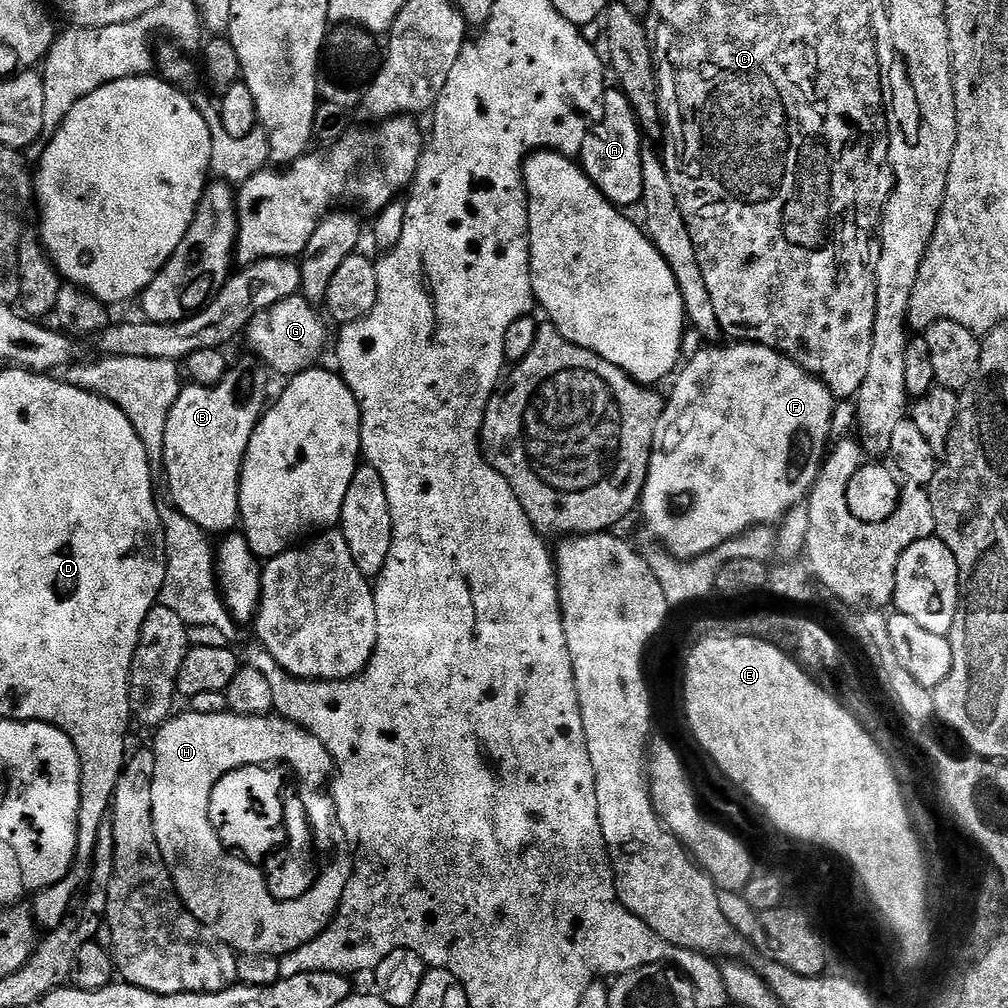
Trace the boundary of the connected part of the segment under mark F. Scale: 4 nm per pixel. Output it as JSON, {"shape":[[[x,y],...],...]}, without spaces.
{"shape":[[[728,342],[725,348],[704,348],[701,352],[696,352],[692,357],[679,369],[678,375],[675,377],[676,385],[672,388],[672,393],[667,393],[666,403],[664,405],[664,413],[660,415],[660,427],[658,429],[658,439],[655,448],[652,449],[652,461],[648,467],[648,477],[644,483],[644,492],[640,496],[640,503],[638,505],[638,512],[644,515],[644,524],[648,527],[648,532],[652,536],[657,536],[660,539],[659,547],[663,549],[664,552],[671,556],[676,557],[677,560],[682,561],[693,561],[699,557],[707,557],[710,552],[714,551],[715,548],[723,549],[729,541],[733,541],[736,537],[743,535],[745,532],[751,530],[754,527],[760,525],[775,525],[777,522],[783,521],[784,517],[788,515],[789,512],[793,511],[797,506],[803,505],[807,501],[812,487],[816,485],[816,479],[820,476],[820,470],[824,466],[824,461],[826,459],[826,453],[830,448],[830,441],[833,439],[832,436],[832,411],[838,407],[837,401],[832,395],[832,391],[828,389],[827,386],[823,384],[817,376],[811,376],[811,374],[804,369],[802,366],[798,366],[795,360],[791,360],[790,357],[784,356],[778,350],[773,348],[767,348],[761,344],[750,344],[747,342]]]}

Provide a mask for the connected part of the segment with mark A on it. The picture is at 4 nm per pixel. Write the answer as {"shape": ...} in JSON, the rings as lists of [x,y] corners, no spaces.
{"shape":[[[619,90],[605,91],[602,115],[604,117],[601,118],[600,125],[598,120],[589,131],[586,142],[582,142],[578,163],[609,202],[621,210],[628,210],[631,204],[639,205],[642,201],[642,150],[645,147],[640,141],[642,125],[636,109],[628,101],[628,95]]]}

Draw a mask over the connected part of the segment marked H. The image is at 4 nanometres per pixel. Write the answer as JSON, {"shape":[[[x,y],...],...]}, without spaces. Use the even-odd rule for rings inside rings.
{"shape":[[[185,710],[184,713],[179,716],[179,714],[173,715],[171,718],[164,721],[159,728],[155,729],[154,736],[156,736],[156,745],[154,745],[154,751],[156,757],[154,758],[154,774],[152,775],[152,785],[150,786],[150,806],[152,807],[152,821],[154,822],[154,838],[158,844],[158,850],[162,856],[162,862],[168,868],[168,876],[172,880],[172,886],[176,889],[176,895],[179,896],[180,901],[184,904],[190,914],[194,914],[194,918],[203,924],[213,936],[218,937],[218,939],[223,942],[223,944],[228,945],[233,952],[239,954],[245,952],[246,954],[270,954],[271,956],[279,956],[281,958],[287,957],[294,950],[298,950],[303,946],[303,944],[309,944],[311,940],[319,936],[325,928],[328,927],[328,919],[335,916],[337,908],[340,906],[340,899],[344,893],[344,887],[348,884],[348,876],[343,871],[346,864],[339,862],[342,852],[341,838],[343,837],[343,831],[339,825],[338,810],[336,809],[336,804],[332,800],[332,794],[329,788],[330,775],[328,776],[328,771],[331,773],[333,771],[334,765],[332,762],[332,755],[326,750],[326,746],[322,746],[322,742],[318,738],[314,738],[308,733],[305,728],[300,728],[296,724],[291,724],[289,720],[285,720],[283,716],[279,714],[269,714],[266,716],[239,716],[236,712],[222,712],[218,714],[198,714],[191,710]],[[287,762],[288,764],[293,764],[300,771],[300,781],[304,783],[304,800],[306,801],[305,806],[305,818],[309,822],[309,826],[312,827],[312,837],[314,841],[314,848],[319,855],[326,857],[328,860],[328,869],[324,871],[324,876],[320,879],[320,884],[316,884],[316,892],[304,892],[298,888],[290,886],[290,888],[283,889],[282,896],[285,900],[304,900],[302,904],[302,912],[304,916],[304,922],[292,922],[292,920],[276,920],[272,918],[272,914],[278,914],[276,912],[266,912],[264,908],[276,908],[274,904],[266,904],[270,900],[258,900],[262,898],[264,892],[273,892],[277,889],[277,884],[279,883],[278,876],[275,873],[277,865],[281,863],[281,855],[278,854],[275,858],[226,858],[226,850],[228,850],[229,842],[224,840],[224,836],[221,835],[220,828],[216,827],[216,822],[212,818],[212,803],[213,797],[216,795],[216,789],[220,787],[220,784],[226,780],[227,775],[235,775],[237,773],[244,773],[246,776],[249,773],[259,773],[260,775],[265,775],[272,782],[276,782],[281,778],[281,764]]]}

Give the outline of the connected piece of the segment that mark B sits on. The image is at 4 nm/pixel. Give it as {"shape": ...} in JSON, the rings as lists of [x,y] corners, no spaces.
{"shape":[[[251,359],[248,360],[242,361],[237,368],[236,365],[229,367],[222,382],[214,386],[189,383],[181,387],[178,398],[166,418],[162,467],[164,476],[168,479],[168,492],[172,495],[171,503],[206,534],[231,533],[240,519],[240,471],[256,423],[266,411],[264,395],[268,392],[269,376],[263,367],[257,366]]]}

